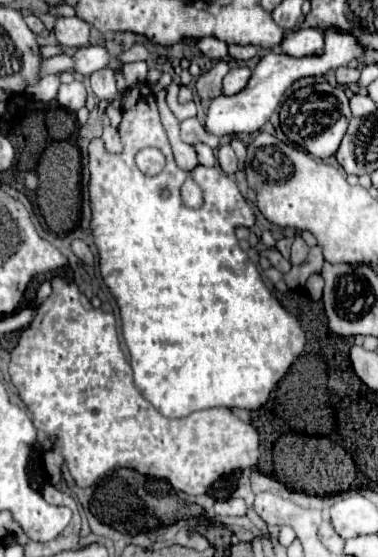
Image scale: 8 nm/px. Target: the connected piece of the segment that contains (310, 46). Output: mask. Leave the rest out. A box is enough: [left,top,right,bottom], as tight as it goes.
[281,29,323,57]

